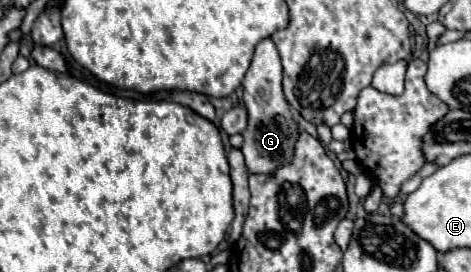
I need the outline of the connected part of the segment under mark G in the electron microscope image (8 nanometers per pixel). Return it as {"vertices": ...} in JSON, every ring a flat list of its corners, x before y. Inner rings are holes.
{"vertices":[[263,38,255,48,251,66,243,78,243,100,249,114,249,126,243,132,245,144,241,152,245,156,249,172,271,172,273,168,277,168,277,164,285,164,285,160,289,160,289,156,293,154,293,144,297,140,297,122,293,120,289,104,285,104,285,96,281,92,281,76,283,68,277,48,271,38]]}

